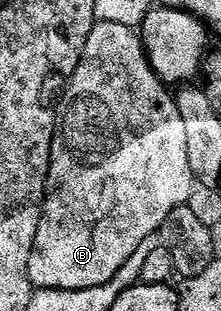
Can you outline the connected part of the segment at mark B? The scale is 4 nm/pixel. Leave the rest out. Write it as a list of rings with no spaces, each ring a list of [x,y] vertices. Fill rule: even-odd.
[[[98,22],[98,23],[96,23],[96,24],[94,24],[94,26],[93,26],[93,29],[92,29],[92,30],[91,30],[91,34],[90,34],[90,35],[89,35],[89,37],[88,37],[88,38],[87,38],[87,46],[86,46],[86,47],[85,47],[85,49],[84,49],[84,50],[83,50],[83,54],[82,54],[82,55],[81,55],[81,61],[80,61],[80,62],[79,62],[79,66],[78,66],[78,67],[77,67],[77,69],[76,69],[76,70],[75,70],[75,74],[74,74],[74,75],[73,75],[73,76],[70,76],[70,77],[68,77],[68,80],[67,80],[67,83],[66,83],[66,85],[65,85],[65,87],[64,87],[64,89],[63,89],[63,91],[62,91],[62,93],[61,93],[61,95],[60,95],[60,97],[59,97],[59,103],[58,103],[58,104],[57,104],[57,105],[56,105],[56,108],[55,108],[55,111],[56,111],[56,113],[57,113],[57,124],[56,124],[56,126],[54,126],[54,128],[53,128],[53,145],[52,145],[52,146],[51,146],[51,158],[50,158],[50,159],[49,159],[49,177],[48,177],[48,178],[47,178],[47,182],[46,182],[46,183],[45,183],[45,203],[44,203],[44,204],[42,204],[42,206],[41,206],[41,221],[40,221],[40,222],[39,222],[39,230],[38,230],[38,231],[37,231],[37,233],[36,233],[36,234],[35,234],[35,242],[34,242],[34,243],[33,243],[33,249],[32,249],[32,250],[31,250],[31,258],[30,258],[30,259],[29,259],[29,281],[31,281],[31,283],[32,283],[32,284],[33,284],[33,286],[34,286],[34,289],[38,289],[38,288],[50,288],[50,289],[51,289],[51,290],[59,290],[59,286],[88,286],[88,287],[89,287],[89,288],[94,288],[94,287],[95,287],[95,286],[97,286],[97,282],[105,282],[105,278],[107,278],[107,282],[111,282],[111,278],[115,278],[115,277],[116,277],[116,276],[117,276],[117,275],[118,275],[118,274],[120,274],[120,272],[121,272],[121,267],[123,267],[123,265],[125,265],[125,263],[126,263],[126,262],[127,262],[127,258],[131,258],[131,254],[135,254],[135,250],[139,250],[139,246],[140,246],[140,245],[141,245],[141,244],[143,244],[143,243],[146,243],[146,241],[148,241],[148,240],[149,240],[149,239],[150,239],[150,238],[149,238],[149,237],[148,237],[148,236],[153,236],[153,237],[156,237],[156,236],[157,236],[157,235],[158,235],[158,233],[160,233],[160,230],[161,230],[161,227],[162,227],[162,226],[163,226],[163,222],[164,222],[164,221],[165,221],[165,219],[166,219],[166,218],[167,218],[167,214],[171,214],[171,210],[175,210],[175,209],[176,209],[176,208],[179,208],[179,207],[182,207],[182,206],[185,206],[185,205],[188,205],[188,202],[189,202],[189,196],[190,196],[190,194],[192,194],[192,192],[193,192],[193,189],[194,189],[194,187],[195,187],[195,177],[194,177],[194,174],[193,174],[193,171],[192,171],[192,170],[191,170],[191,162],[187,162],[187,133],[186,133],[186,131],[185,131],[185,128],[184,128],[184,127],[183,127],[183,117],[182,117],[182,116],[180,116],[180,115],[179,115],[179,106],[178,106],[178,105],[177,105],[177,98],[176,98],[176,95],[174,95],[174,93],[173,93],[173,92],[172,92],[172,91],[170,91],[170,89],[169,89],[169,88],[168,88],[168,87],[167,87],[167,85],[166,85],[166,83],[165,83],[165,81],[164,81],[164,80],[160,80],[160,78],[158,78],[158,77],[157,77],[157,75],[156,75],[156,74],[155,74],[155,70],[154,70],[154,69],[153,69],[153,67],[152,67],[152,66],[151,66],[151,62],[150,62],[150,61],[149,61],[149,55],[148,55],[148,54],[146,54],[146,53],[145,53],[145,42],[144,42],[144,40],[142,40],[142,39],[141,39],[141,37],[140,37],[140,35],[138,35],[138,33],[137,33],[137,32],[136,32],[136,31],[134,31],[134,29],[132,29],[132,28],[128,28],[128,27],[127,27],[127,26],[123,26],[123,25],[119,25],[119,24],[118,24],[118,22]],[[43,264],[45,264],[45,266],[51,266],[51,268],[49,268],[49,274],[47,274],[47,276],[49,276],[49,278],[43,278]]]

